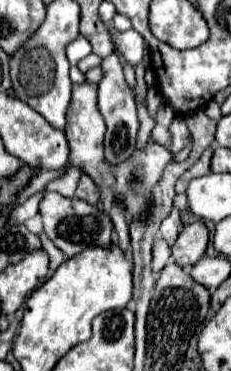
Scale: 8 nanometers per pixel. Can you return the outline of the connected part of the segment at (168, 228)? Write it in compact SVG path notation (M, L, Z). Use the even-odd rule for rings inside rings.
M172 209L172 213L162 221L160 225L160 235L168 245L174 245L178 233L182 231L182 223L180 223L180 213L176 209Z

